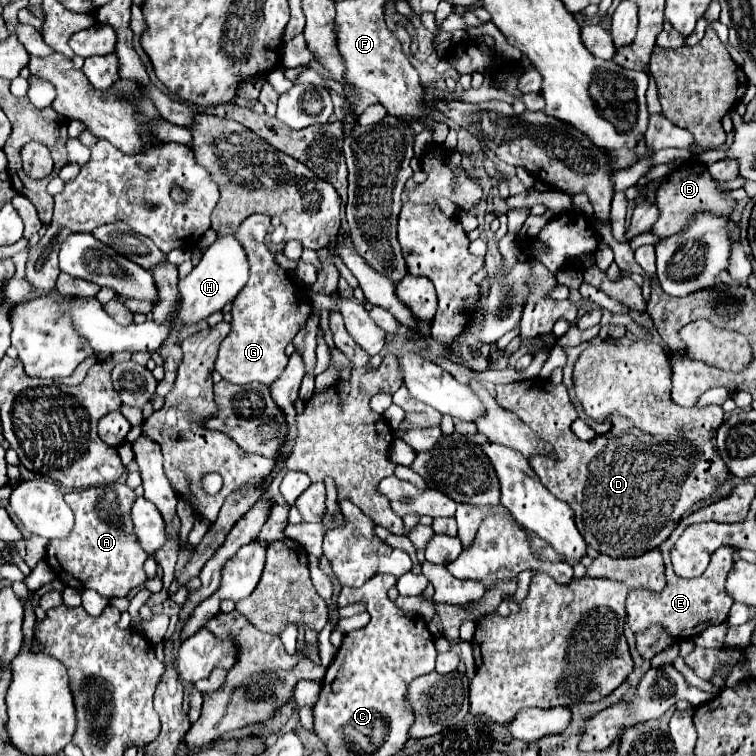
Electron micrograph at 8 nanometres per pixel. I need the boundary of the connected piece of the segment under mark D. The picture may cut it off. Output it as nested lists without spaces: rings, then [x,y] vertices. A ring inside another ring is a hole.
[[[609,336],[609,338],[605,338],[605,340],[602,340],[597,345],[588,346],[581,353],[581,356],[579,356],[577,366],[575,366],[575,370],[573,370],[573,384],[575,384],[577,400],[581,402],[585,414],[587,414],[591,420],[595,420],[595,422],[605,422],[607,418],[611,420],[613,426],[611,426],[611,430],[609,430],[607,434],[595,436],[595,438],[589,440],[589,442],[577,440],[577,438],[573,436],[573,432],[571,432],[571,422],[577,418],[577,412],[575,412],[575,408],[573,408],[573,404],[571,404],[571,400],[569,400],[569,396],[567,396],[567,388],[565,388],[563,384],[553,386],[553,384],[551,384],[549,380],[545,380],[545,378],[531,378],[531,380],[521,380],[521,382],[497,386],[497,402],[499,402],[501,408],[511,410],[513,414],[517,414],[541,440],[545,440],[547,444],[553,446],[553,454],[555,454],[553,458],[551,458],[551,454],[535,454],[535,456],[531,456],[529,464],[531,464],[531,468],[535,470],[535,474],[541,478],[543,486],[545,486],[549,492],[553,492],[559,500],[565,500],[565,502],[573,508],[577,530],[581,532],[581,536],[583,536],[583,540],[587,542],[587,546],[591,546],[591,548],[595,548],[597,552],[607,554],[607,556],[611,556],[611,558],[633,558],[633,556],[641,556],[641,554],[645,554],[645,552],[657,548],[661,542],[665,542],[665,540],[669,538],[669,534],[675,530],[675,526],[679,524],[679,520],[683,518],[683,514],[685,514],[693,504],[697,504],[697,502],[703,500],[703,498],[709,498],[717,488],[721,488],[723,484],[729,482],[731,472],[729,472],[727,464],[721,460],[721,456],[719,456],[719,452],[717,452],[717,446],[715,446],[715,434],[717,434],[717,428],[719,428],[721,422],[723,422],[723,408],[721,408],[721,406],[713,406],[713,404],[711,404],[711,406],[705,406],[705,408],[681,408],[681,406],[677,406],[677,404],[671,400],[671,396],[669,396],[669,392],[671,392],[671,354],[667,354],[667,352],[665,352],[659,344],[655,344],[655,342],[639,342],[639,340],[637,340],[637,342],[627,350],[627,348],[621,346],[621,342],[619,342],[617,338],[613,340],[613,338]]]

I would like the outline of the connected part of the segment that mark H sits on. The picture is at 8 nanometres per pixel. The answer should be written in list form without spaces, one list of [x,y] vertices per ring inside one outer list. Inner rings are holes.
[[[223,234],[219,236],[201,256],[199,264],[187,274],[185,278],[178,281],[179,310],[177,310],[177,320],[183,320],[183,324],[193,324],[199,320],[205,320],[209,314],[221,310],[227,302],[235,300],[239,290],[247,284],[249,278],[249,262],[245,248],[237,240],[235,234]]]

